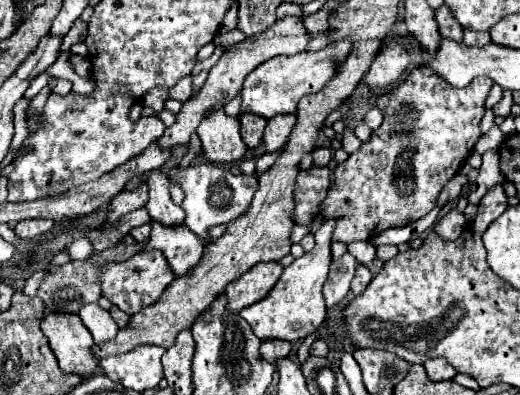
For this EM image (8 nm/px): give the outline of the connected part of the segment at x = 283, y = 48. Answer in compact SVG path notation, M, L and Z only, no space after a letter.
M284 17L278 19L272 27L268 27L266 31L262 31L260 35L254 35L250 39L244 39L236 45L232 45L220 59L218 63L210 69L206 83L196 91L196 95L192 95L180 109L180 113L176 115L176 123L172 127L166 127L164 135L158 139L160 147L176 147L176 145L188 145L190 143L190 135L196 131L196 127L200 125L200 119L204 117L204 113L208 113L212 107L218 105L226 105L228 101L232 101L238 93L240 87L244 83L244 77L254 71L260 63L278 57L278 55L296 55L300 51L306 49L310 37L302 25L302 19L298 17Z

